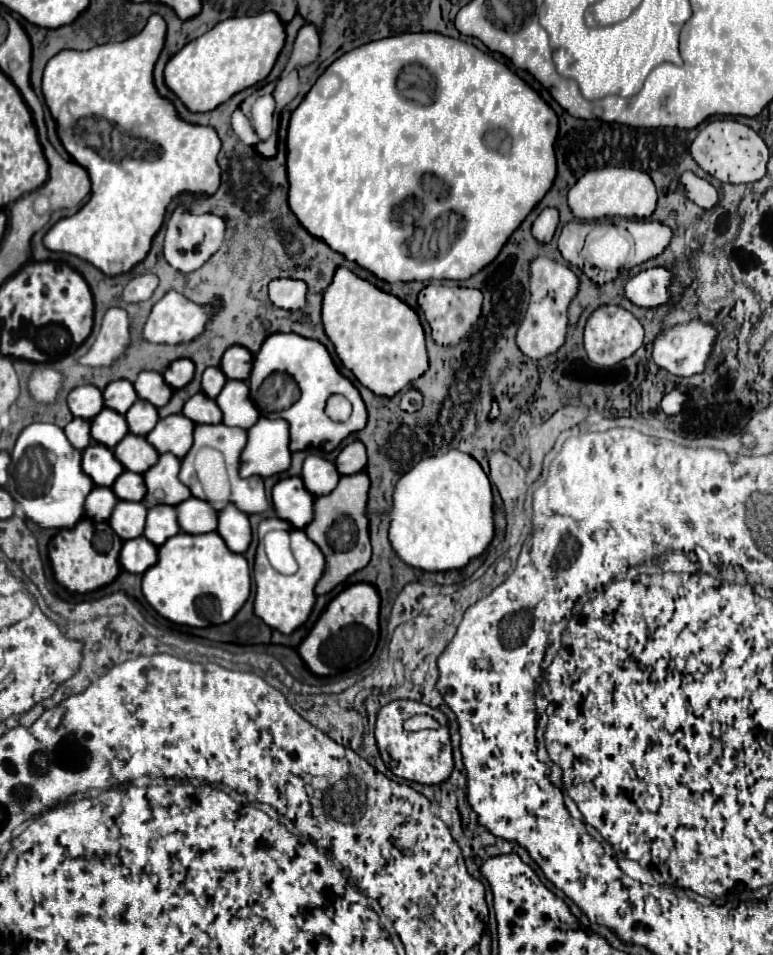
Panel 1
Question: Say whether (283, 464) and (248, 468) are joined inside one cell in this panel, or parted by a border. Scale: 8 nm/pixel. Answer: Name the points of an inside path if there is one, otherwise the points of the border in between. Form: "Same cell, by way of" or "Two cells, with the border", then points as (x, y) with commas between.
Same cell, by way of (266, 464)

